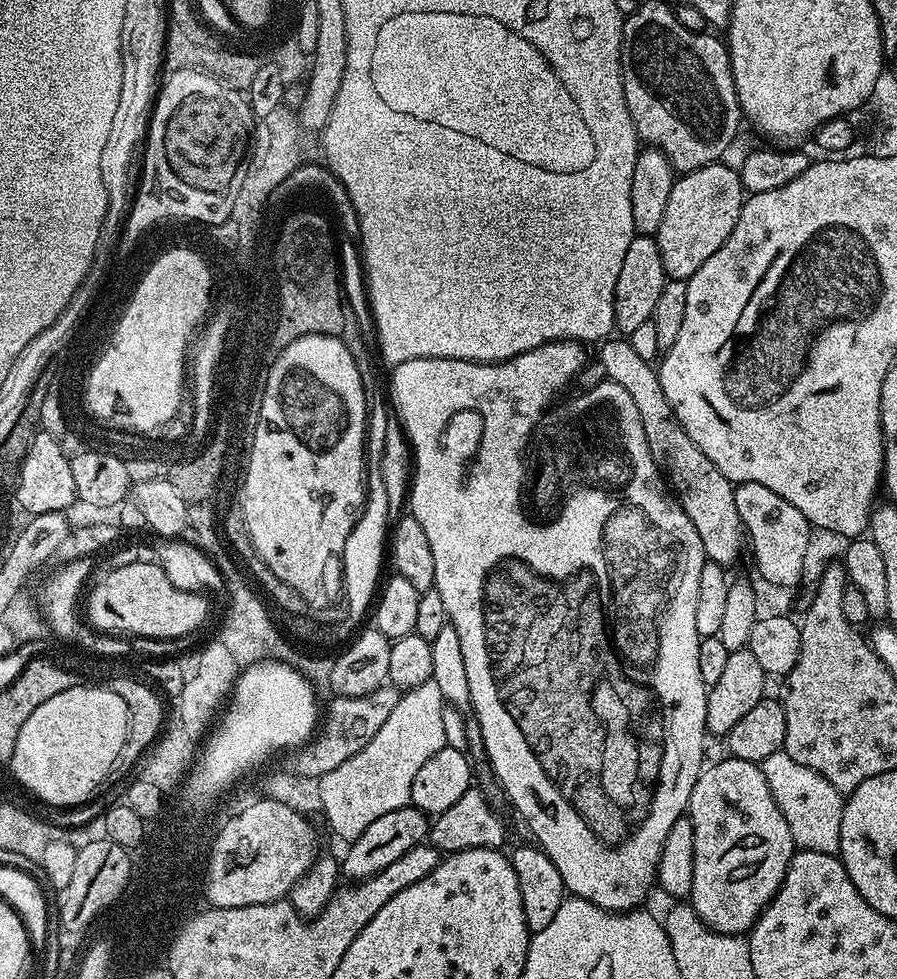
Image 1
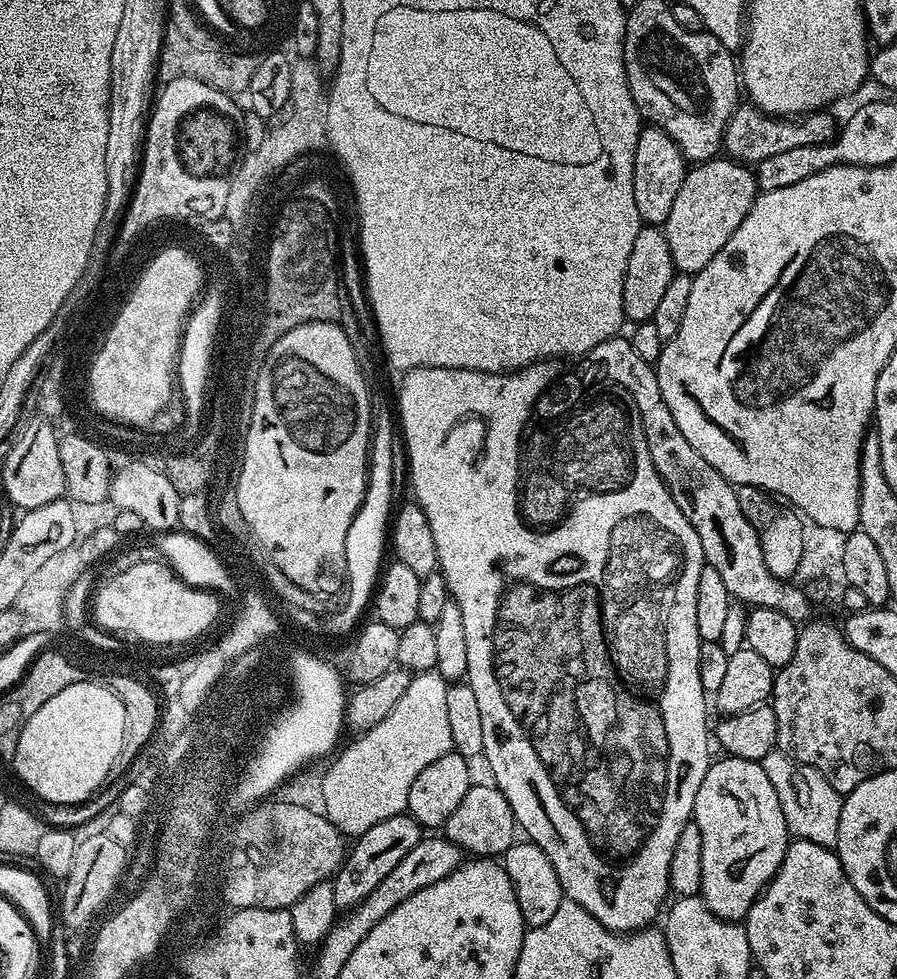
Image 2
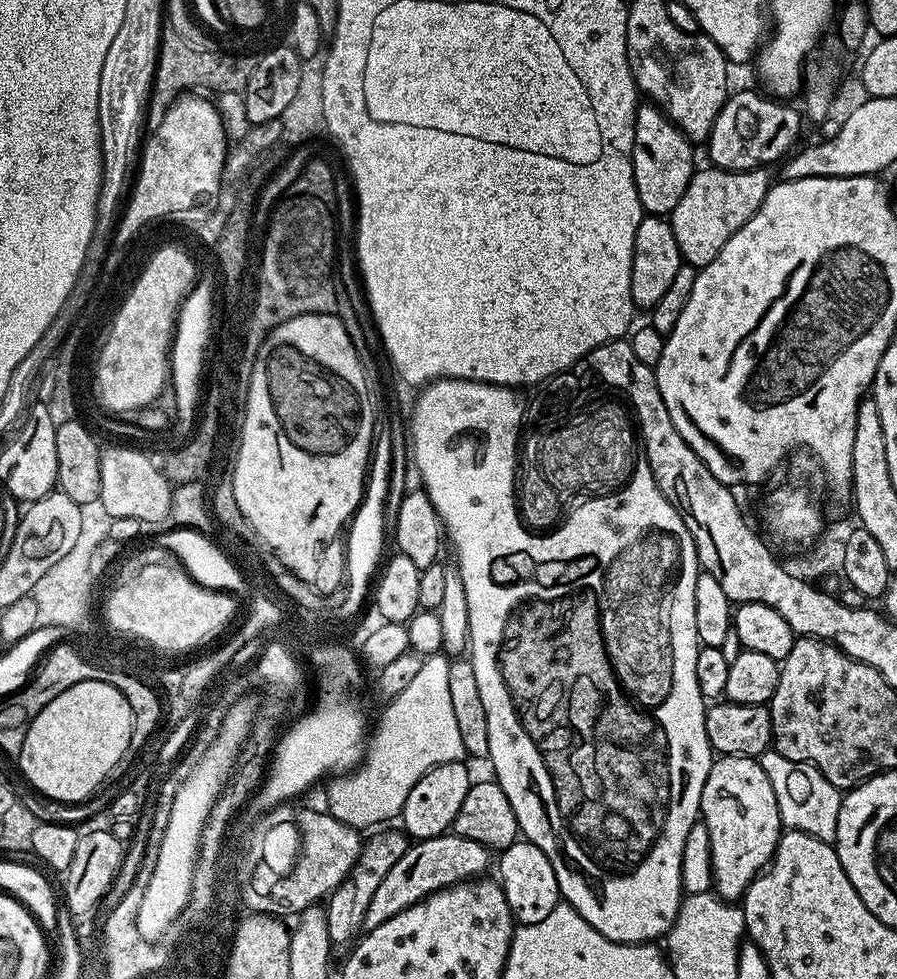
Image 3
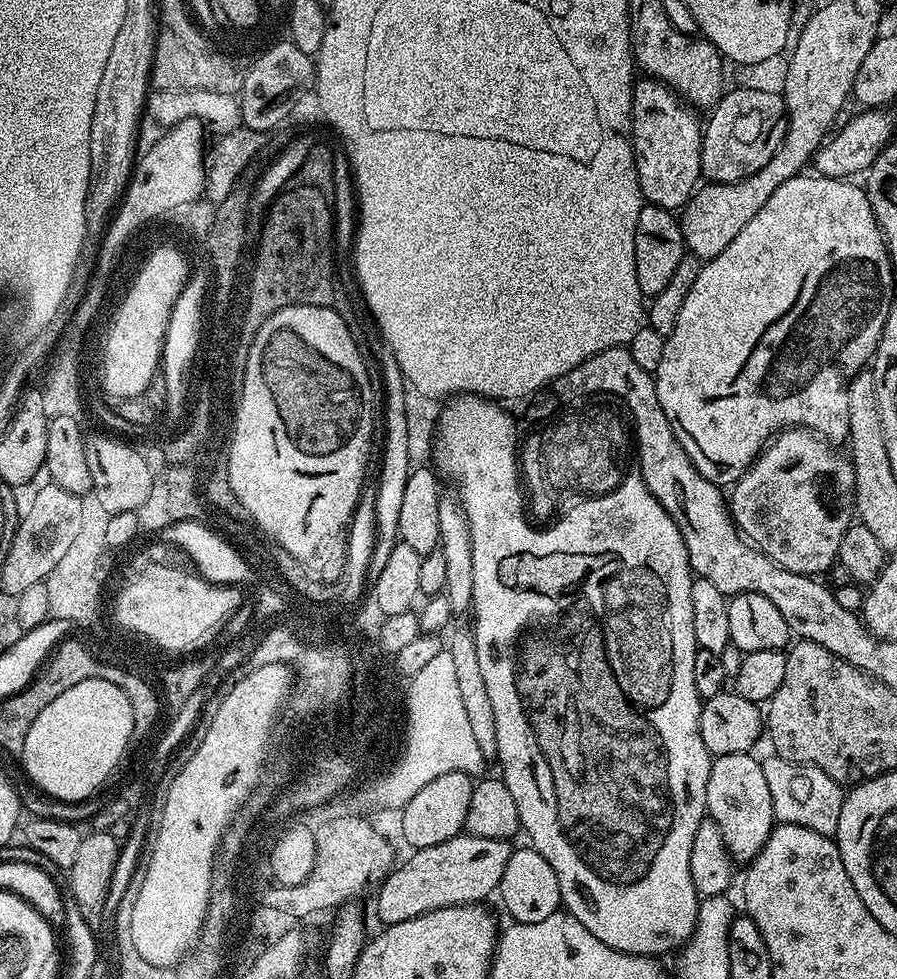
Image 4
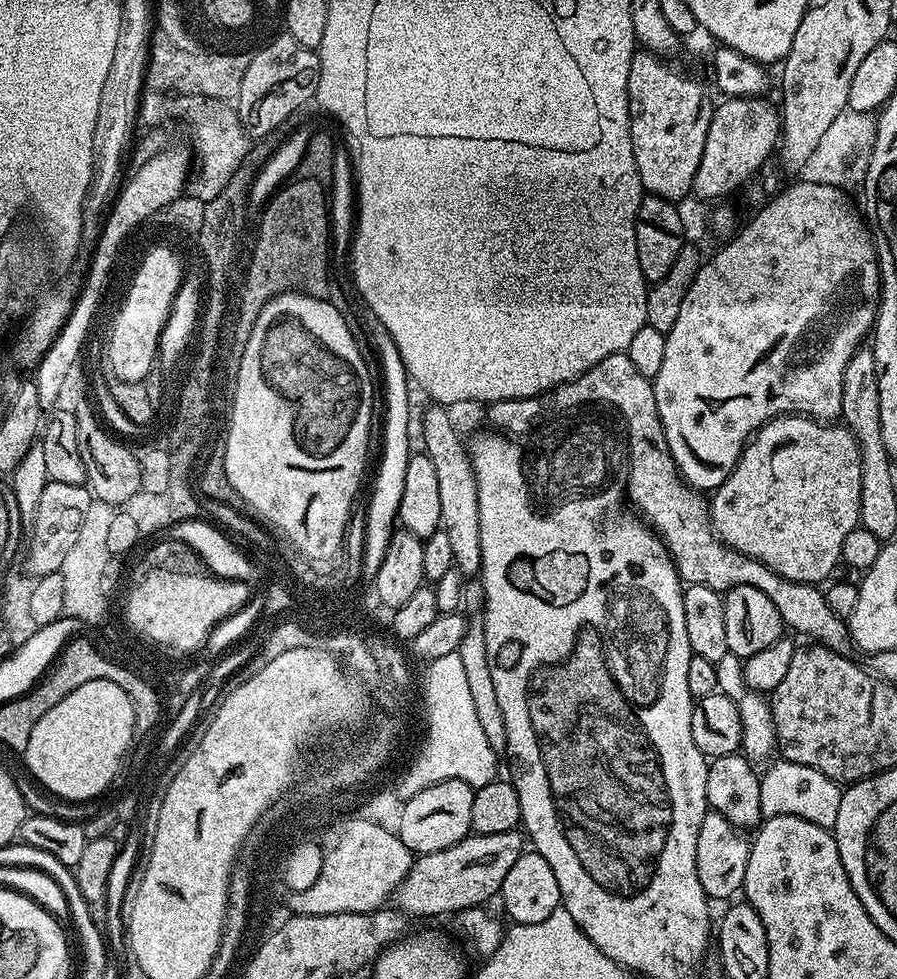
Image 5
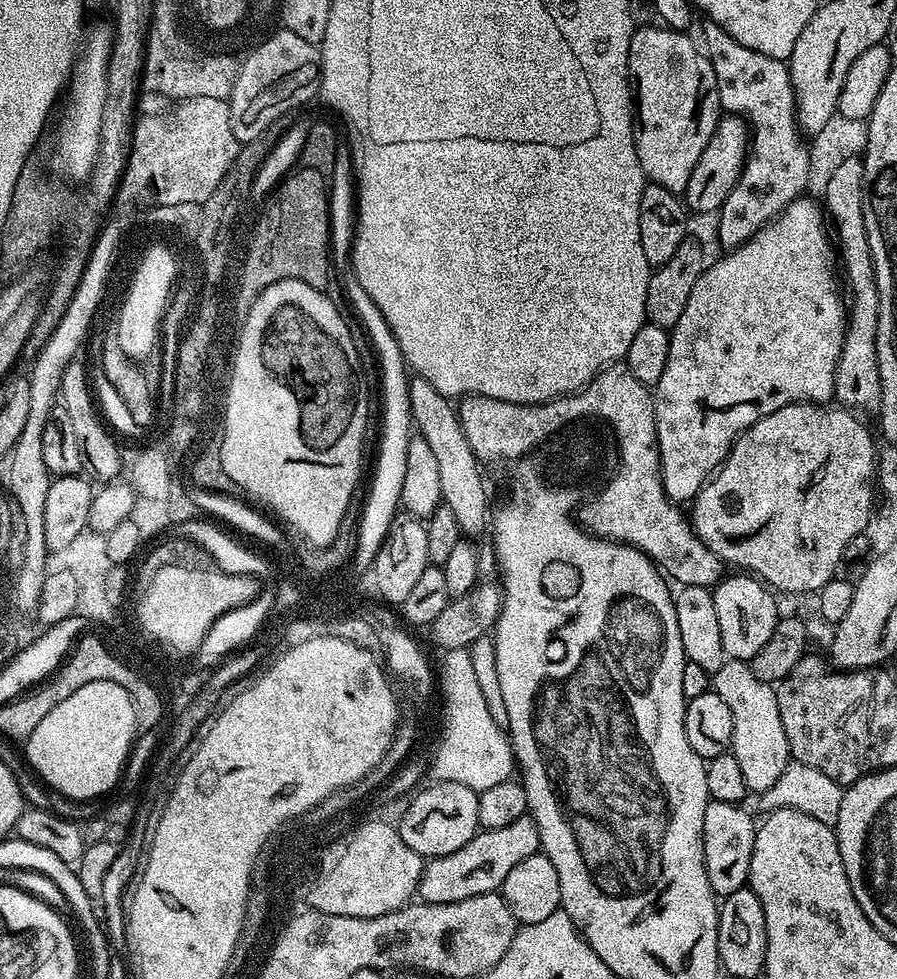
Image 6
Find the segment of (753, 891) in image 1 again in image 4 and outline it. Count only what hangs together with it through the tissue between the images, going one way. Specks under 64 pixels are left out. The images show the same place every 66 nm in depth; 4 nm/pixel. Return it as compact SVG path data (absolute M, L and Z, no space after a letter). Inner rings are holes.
M752 752L715 757L706 782L707 819L713 820L718 830L722 830L722 842L726 842L726 850L736 862L751 862L762 846L766 846L766 838L774 827L764 766L754 757Z

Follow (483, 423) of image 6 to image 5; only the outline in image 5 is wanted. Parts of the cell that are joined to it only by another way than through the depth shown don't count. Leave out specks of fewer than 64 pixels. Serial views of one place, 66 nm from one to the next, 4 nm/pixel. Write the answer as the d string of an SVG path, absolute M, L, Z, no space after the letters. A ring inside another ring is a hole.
M627 352L602 358L602 362L590 366L590 370L586 370L578 378L559 384L541 396L499 400L489 405L486 412L489 422L492 423L489 425L495 429L512 436L524 436L528 434L526 432L533 431L532 416L544 416L554 412L564 414L584 405L611 406L618 413L628 437L627 503L632 503L637 508L635 511L658 533L672 557L676 573L685 585L710 586L721 594L734 586L754 586L754 590L762 590L762 594L766 594L766 598L774 602L778 614L789 629L793 628L794 631L809 636L809 641L833 648L836 652L849 651L850 641L845 617L834 614L834 610L826 606L826 598L817 585L790 582L774 570L762 566L762 562L727 548L716 537L710 527L705 497L703 500L700 497L703 495L697 489L685 484L684 479L680 477L680 471L676 469L676 463L668 449L664 427L658 418L658 402L654 398L652 380L638 374Z

